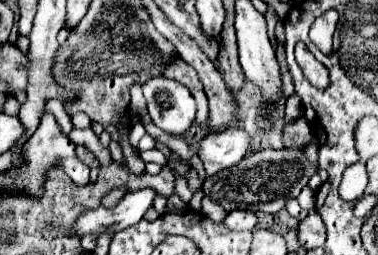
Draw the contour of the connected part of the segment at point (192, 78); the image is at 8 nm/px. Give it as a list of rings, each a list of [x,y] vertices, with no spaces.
[[[178,60],[178,64],[174,64],[174,68],[166,68],[164,76],[182,82],[192,92],[196,106],[198,106],[196,124],[208,128],[208,100],[206,100],[206,94],[202,90],[202,82],[198,80],[198,74],[194,72],[194,68],[190,64],[186,64],[184,60]]]

